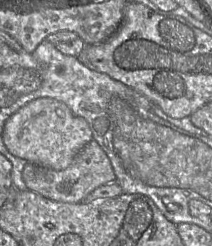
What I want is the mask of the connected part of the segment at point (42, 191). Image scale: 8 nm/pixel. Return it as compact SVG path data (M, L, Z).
M94 140L84 146L66 169L53 170L33 163L27 163L22 171L22 177L28 190L51 200L67 203L83 202L94 189L116 180L107 154Z

